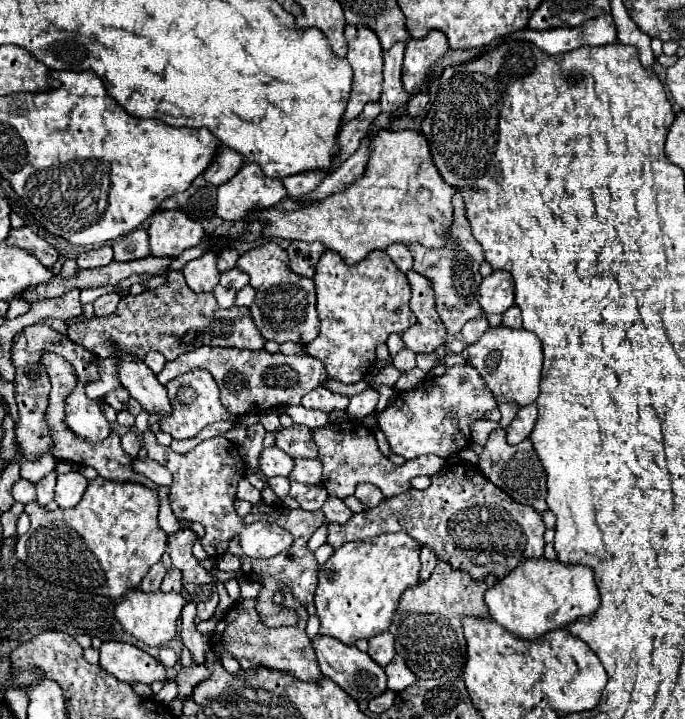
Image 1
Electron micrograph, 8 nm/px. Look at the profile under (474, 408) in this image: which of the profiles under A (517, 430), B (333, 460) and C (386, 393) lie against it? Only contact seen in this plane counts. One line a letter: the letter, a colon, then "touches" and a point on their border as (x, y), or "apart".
A: apart
B: touches (428, 455)
C: touches (389, 404)

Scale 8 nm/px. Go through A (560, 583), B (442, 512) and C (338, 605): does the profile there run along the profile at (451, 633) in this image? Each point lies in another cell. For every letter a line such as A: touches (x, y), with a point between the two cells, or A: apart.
A: touches (485, 602)
B: touches (467, 572)
C: touches (398, 603)

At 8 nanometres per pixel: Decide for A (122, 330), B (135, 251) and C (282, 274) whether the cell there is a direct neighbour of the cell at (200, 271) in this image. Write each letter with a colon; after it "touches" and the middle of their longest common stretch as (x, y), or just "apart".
A: touches (190, 288)
B: apart
C: apart

